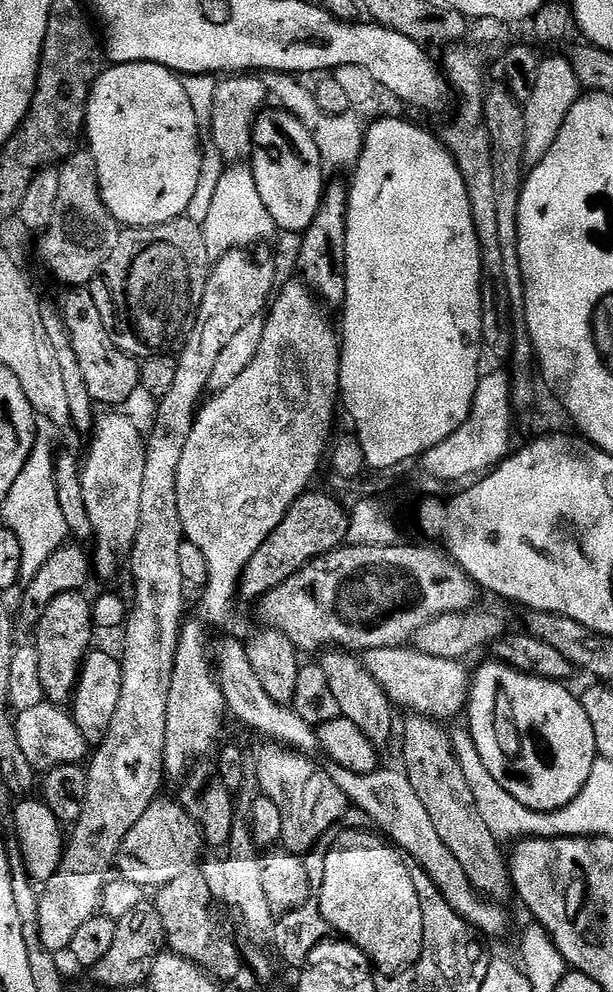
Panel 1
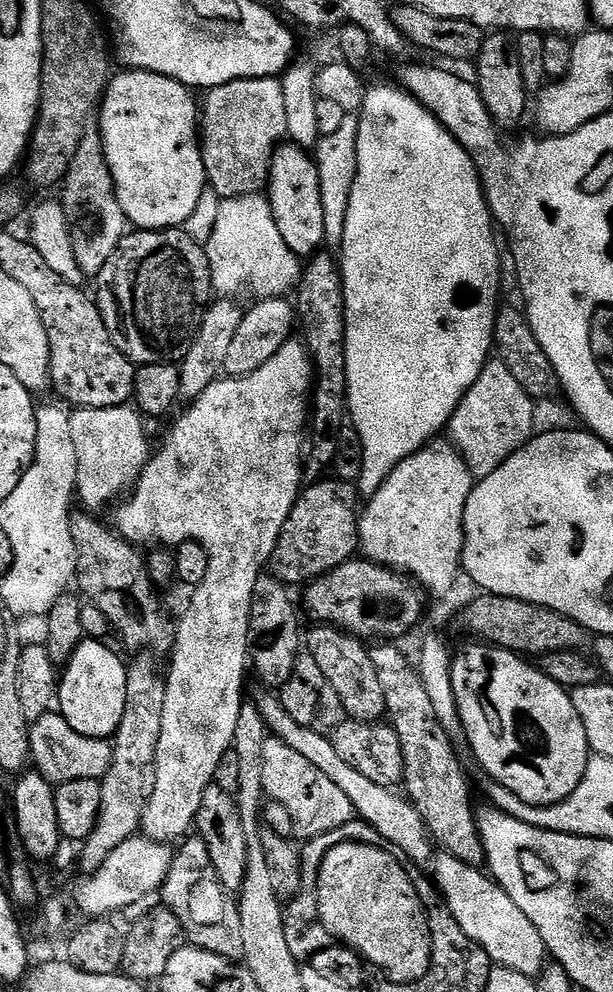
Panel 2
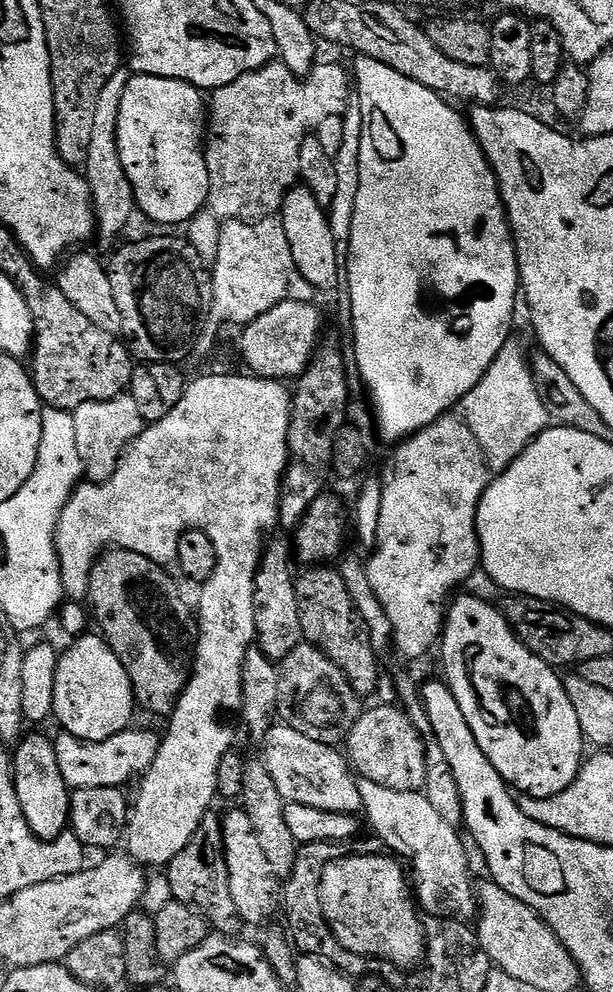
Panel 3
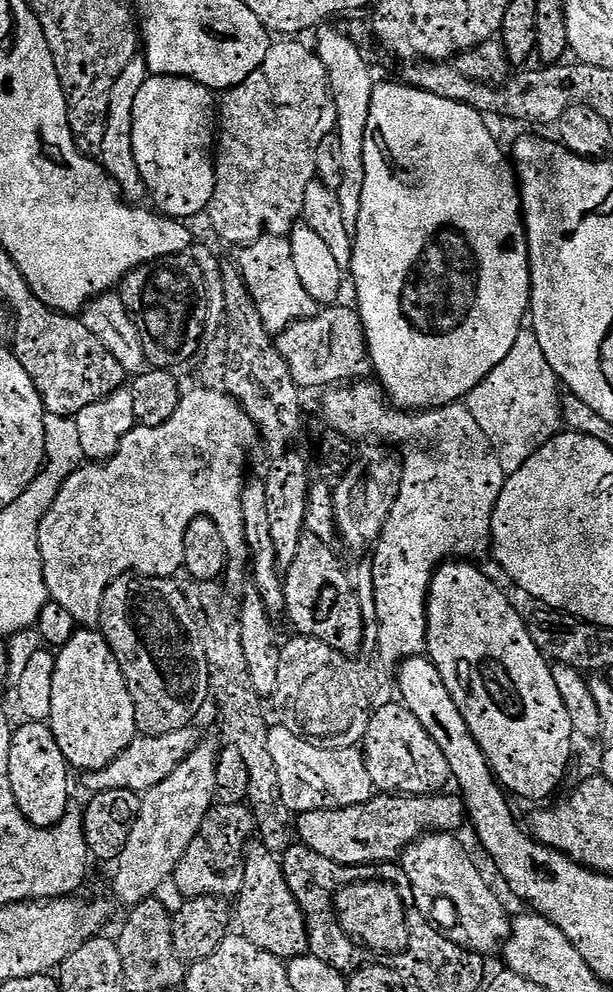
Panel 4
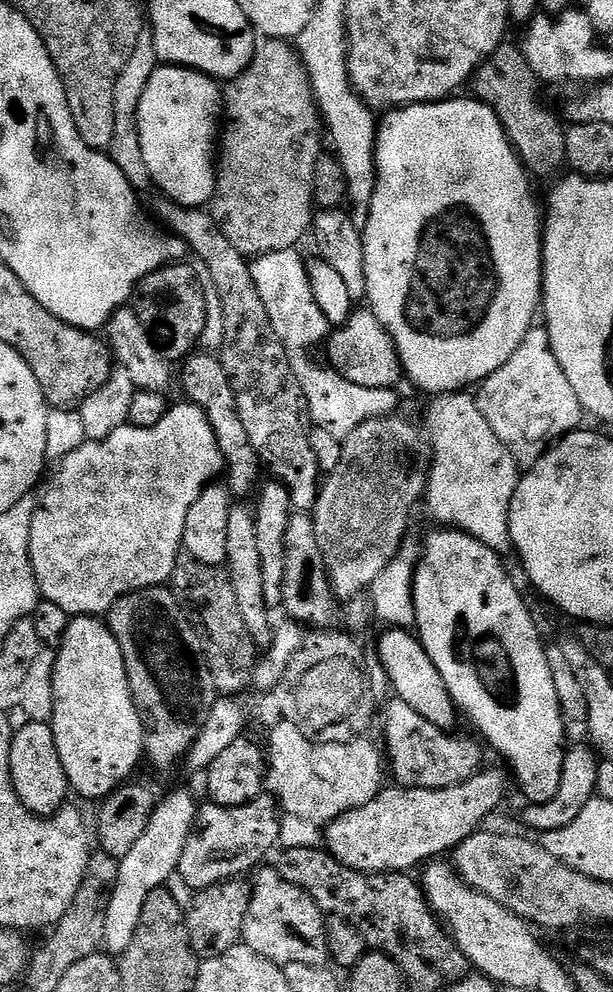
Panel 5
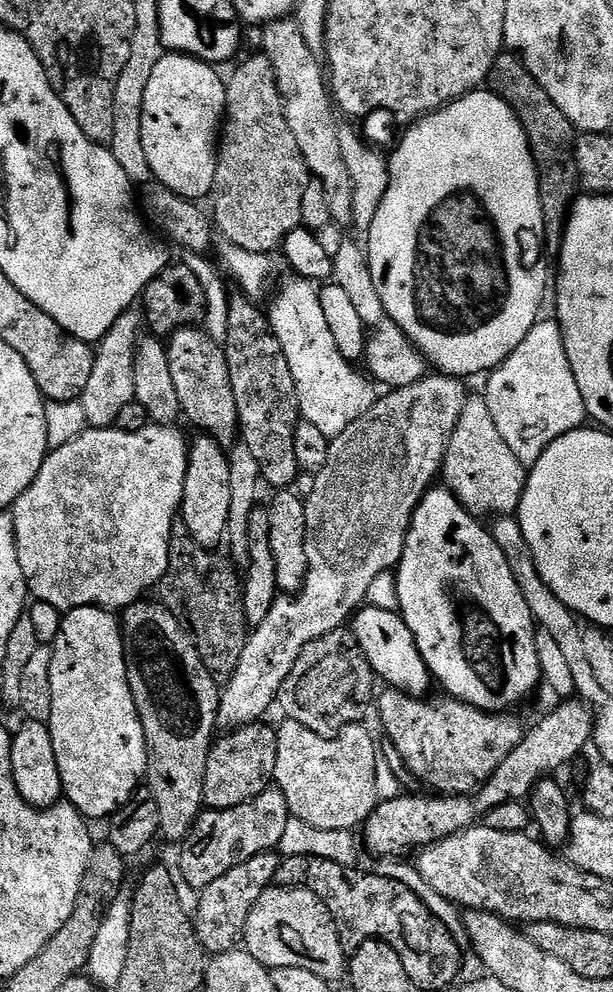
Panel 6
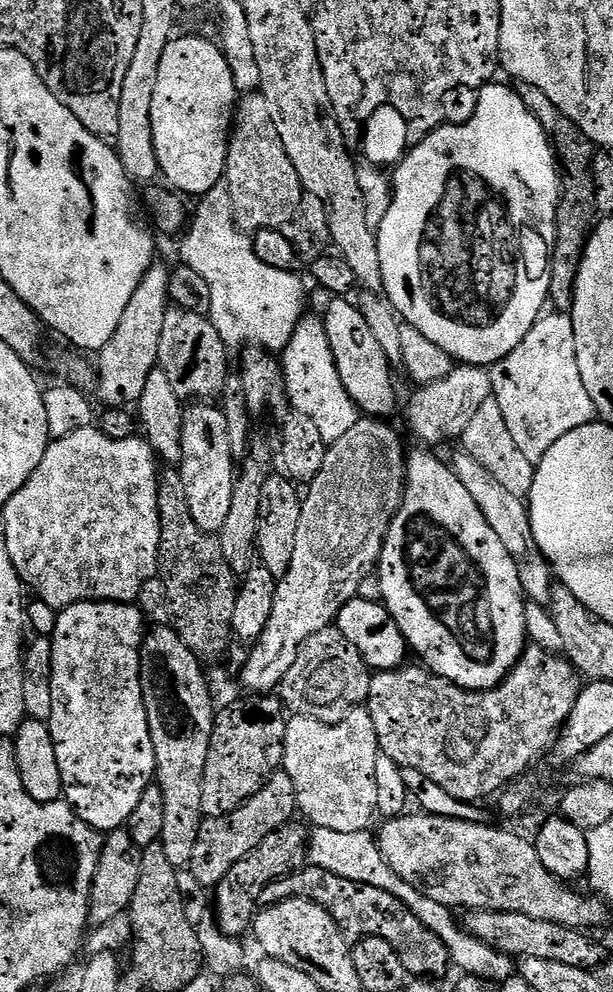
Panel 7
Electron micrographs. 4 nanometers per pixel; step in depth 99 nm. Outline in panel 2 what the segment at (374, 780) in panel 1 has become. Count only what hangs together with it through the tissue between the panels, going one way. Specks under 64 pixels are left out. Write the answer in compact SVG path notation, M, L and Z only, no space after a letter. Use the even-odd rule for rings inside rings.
M447 852L439 853L433 866L434 880L445 900L444 906L466 936L482 945L495 965L512 968L523 976L540 976L548 962L545 942L538 928L500 884L479 867L470 866Z

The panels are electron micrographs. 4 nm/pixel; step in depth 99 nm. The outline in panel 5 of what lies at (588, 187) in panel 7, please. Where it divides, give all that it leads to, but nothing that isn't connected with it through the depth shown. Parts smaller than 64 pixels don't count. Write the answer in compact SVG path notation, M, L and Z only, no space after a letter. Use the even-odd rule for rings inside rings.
M511 42L500 44L495 54L477 68L470 81L470 88L476 91L473 92L475 99L492 107L508 135L508 141L519 150L518 155L525 169L533 177L555 177L555 172L566 164L566 128L562 120L560 125L559 118L540 101L540 87L540 77L524 57L523 51Z

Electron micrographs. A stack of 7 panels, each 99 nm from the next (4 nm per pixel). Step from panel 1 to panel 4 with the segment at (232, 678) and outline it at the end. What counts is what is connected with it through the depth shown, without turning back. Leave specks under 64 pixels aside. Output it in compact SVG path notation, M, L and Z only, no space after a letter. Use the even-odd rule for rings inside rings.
M433 832L421 836L405 850L402 865L412 887L412 898L417 910L436 920L440 927L437 929L458 946L477 954L499 953L513 933L513 921L471 854L456 838L446 832Z

